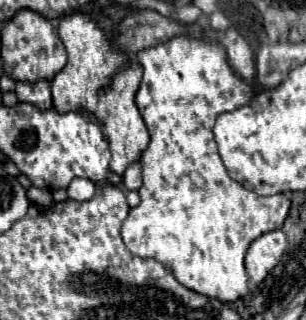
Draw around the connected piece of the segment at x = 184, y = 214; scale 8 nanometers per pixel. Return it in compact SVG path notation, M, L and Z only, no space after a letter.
M189 36L174 37L166 43L143 49L135 55L143 65L143 81L135 103L149 129L151 143L141 155L143 185L139 189L141 203L129 211L121 227L125 247L137 257L153 257L187 289L223 303L237 301L249 293L243 257L253 239L279 229L289 213L289 199L285 195L261 197L243 189L227 175L217 153L213 125L217 115L233 111L253 97L251 87L239 79L227 63L225 49L217 41L202 41Z

